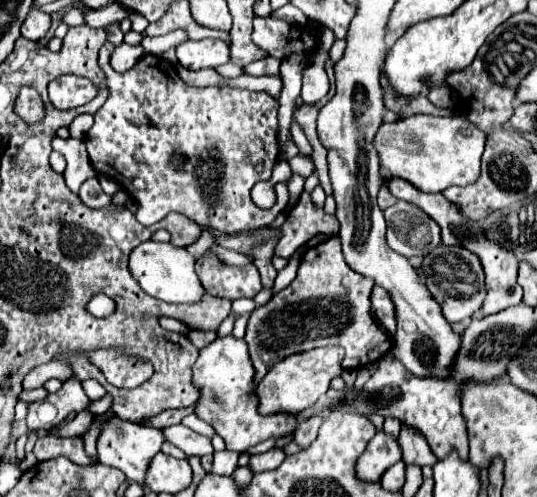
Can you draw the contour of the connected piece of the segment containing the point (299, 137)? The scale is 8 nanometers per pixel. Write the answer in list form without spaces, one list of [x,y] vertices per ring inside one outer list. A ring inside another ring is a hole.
[[[295,120],[292,122],[290,132],[294,143],[299,149],[299,154],[302,156],[310,156],[309,154],[312,154],[313,151],[310,143],[308,142],[302,128],[300,128],[298,123],[294,123],[296,122]]]

